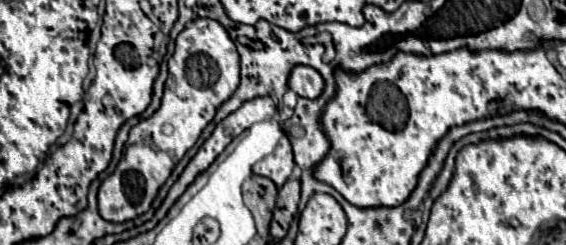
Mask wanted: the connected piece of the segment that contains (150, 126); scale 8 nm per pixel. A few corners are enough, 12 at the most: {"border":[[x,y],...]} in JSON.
{"border":[[213,19],[185,27],[159,111],[139,121],[99,215],[147,213],[173,167],[239,87]]}

